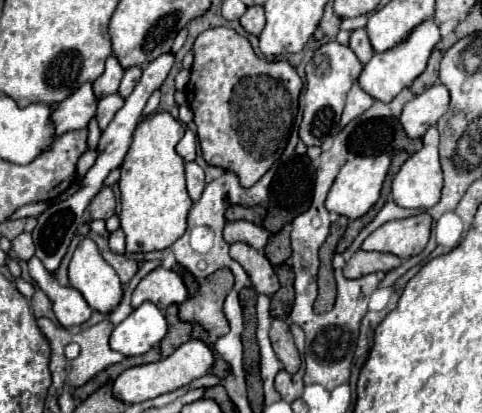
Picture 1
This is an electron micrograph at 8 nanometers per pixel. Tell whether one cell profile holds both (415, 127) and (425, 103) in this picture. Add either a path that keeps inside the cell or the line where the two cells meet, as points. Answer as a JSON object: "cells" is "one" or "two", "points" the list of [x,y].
{"cells":"one","points":[[420,115]]}

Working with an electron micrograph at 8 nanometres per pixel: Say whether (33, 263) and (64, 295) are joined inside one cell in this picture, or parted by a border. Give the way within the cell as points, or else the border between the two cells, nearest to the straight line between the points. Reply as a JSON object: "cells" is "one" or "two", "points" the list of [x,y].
{"cells":"one","points":[[61,294]]}

